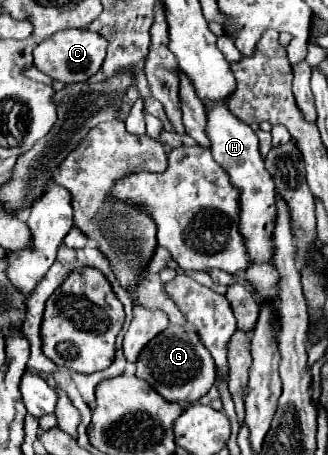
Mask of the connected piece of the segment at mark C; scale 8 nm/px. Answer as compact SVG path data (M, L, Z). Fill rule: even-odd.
M88 29L60 31L58 35L52 35L50 39L42 41L34 49L34 65L42 73L50 75L56 81L62 81L64 85L88 81L100 69L104 57L106 57L106 39L94 31L88 31Z

